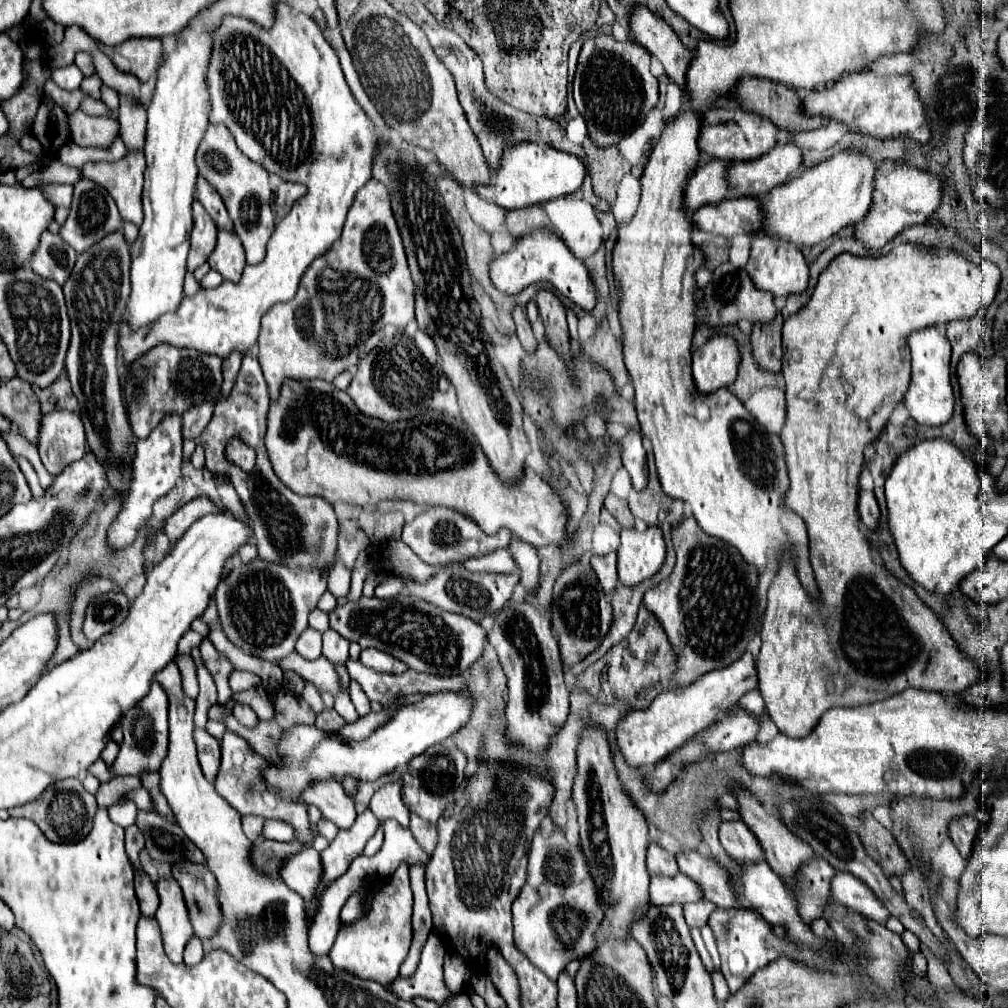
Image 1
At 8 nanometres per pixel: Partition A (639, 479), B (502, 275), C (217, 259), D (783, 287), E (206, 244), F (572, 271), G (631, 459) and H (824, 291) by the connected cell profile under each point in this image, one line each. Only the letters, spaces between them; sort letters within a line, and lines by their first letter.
A G
B F
C
D
E
H

